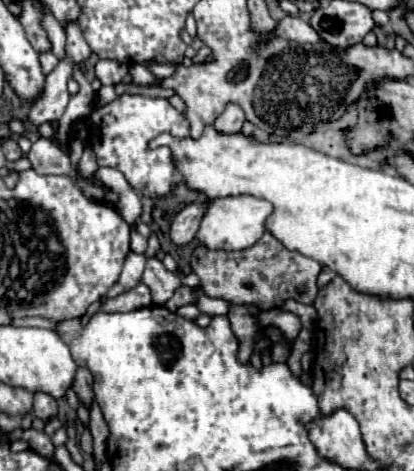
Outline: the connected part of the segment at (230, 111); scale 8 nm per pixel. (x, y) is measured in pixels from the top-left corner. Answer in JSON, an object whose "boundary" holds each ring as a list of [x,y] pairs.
{"boundary":[[[227,104],[225,112],[215,120],[215,130],[221,134],[239,134],[245,122],[245,114],[237,104]]]}

